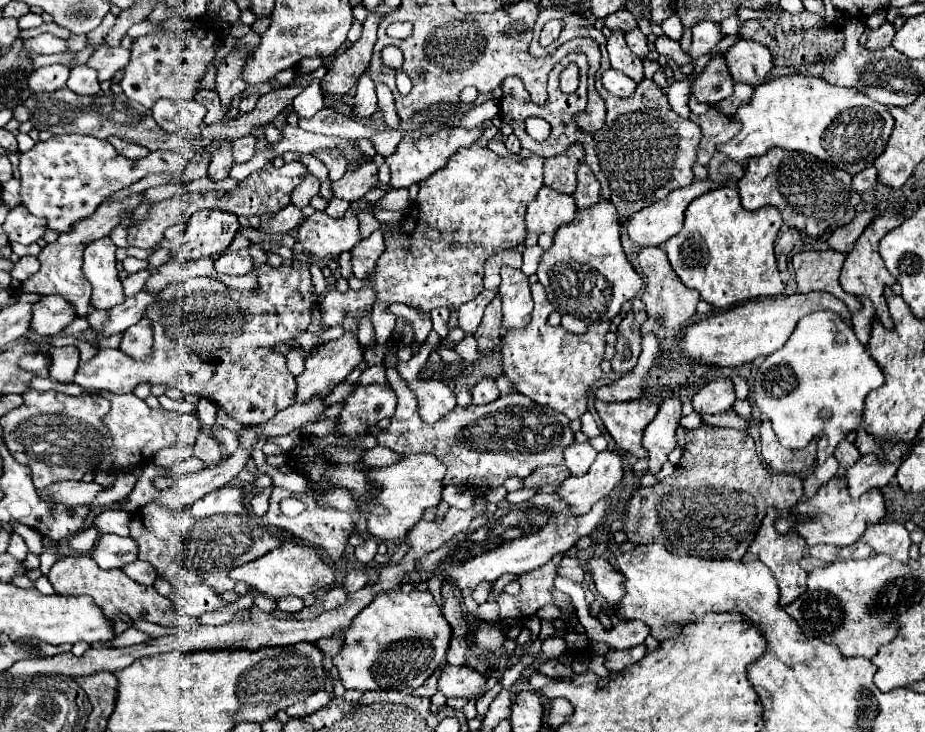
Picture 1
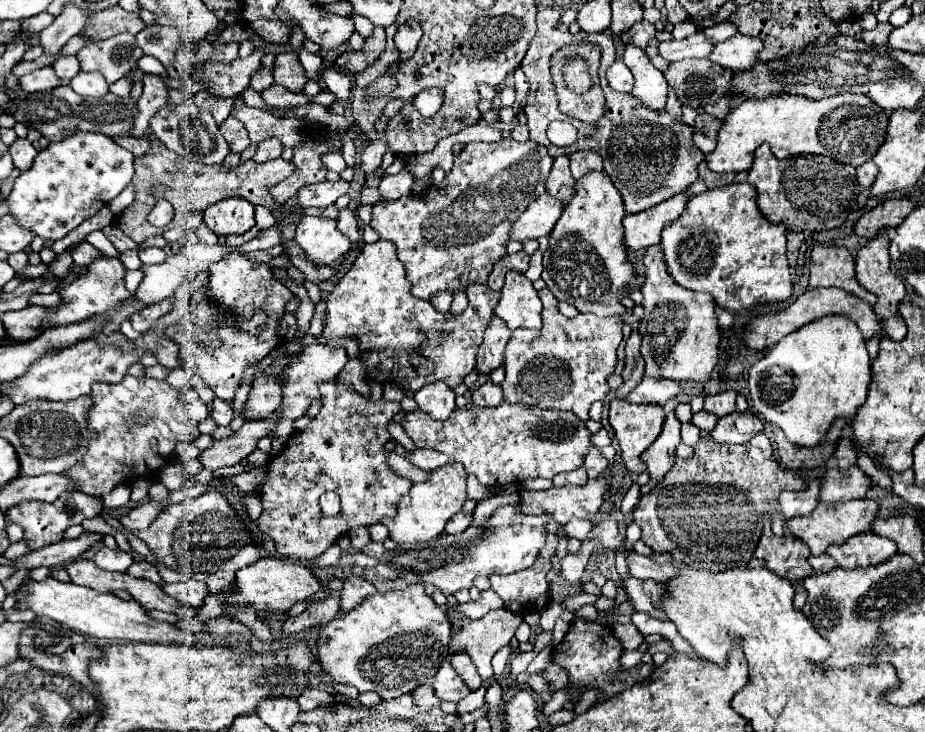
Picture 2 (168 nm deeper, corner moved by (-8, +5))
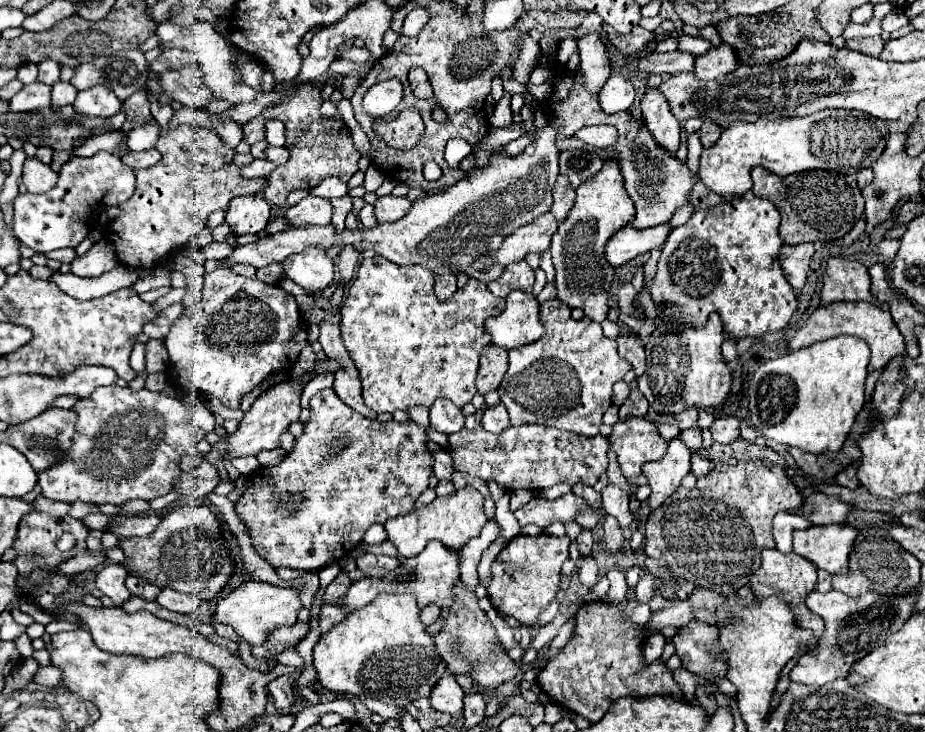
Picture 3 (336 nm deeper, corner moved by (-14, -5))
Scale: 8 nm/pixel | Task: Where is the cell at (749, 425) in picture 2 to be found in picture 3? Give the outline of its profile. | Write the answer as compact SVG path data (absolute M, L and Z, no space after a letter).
M693 454L693 464L691 464L691 470L693 470L693 474L699 478L699 476L703 476L703 474L707 474L709 470L713 470L713 460L711 458L703 458L703 456L699 456L699 454Z

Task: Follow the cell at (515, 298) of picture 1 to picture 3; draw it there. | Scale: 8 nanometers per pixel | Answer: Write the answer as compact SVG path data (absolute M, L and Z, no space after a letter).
M513 290L507 296L507 306L499 316L485 322L493 344L503 348L519 348L543 336L545 328L539 320L539 302L531 292Z

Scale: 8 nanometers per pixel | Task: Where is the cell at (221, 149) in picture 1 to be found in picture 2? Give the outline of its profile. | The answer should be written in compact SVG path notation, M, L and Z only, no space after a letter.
M229 116L219 128L221 128L225 140L229 142L231 152L239 152L241 154L249 146L249 134L247 134L247 130L245 130L241 120Z

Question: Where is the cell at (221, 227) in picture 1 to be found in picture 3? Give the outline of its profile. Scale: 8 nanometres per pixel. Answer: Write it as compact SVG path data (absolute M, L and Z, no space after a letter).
M243 196L231 200L225 224L229 224L233 236L241 234L259 234L269 222L271 206L261 196Z

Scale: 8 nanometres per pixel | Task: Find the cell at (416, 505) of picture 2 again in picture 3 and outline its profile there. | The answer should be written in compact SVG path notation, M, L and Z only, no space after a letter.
M467 486L467 488L457 488L451 496L435 498L431 504L415 508L409 514L395 516L395 520L387 520L385 530L389 534L389 540L395 544L397 552L405 558L411 558L417 556L431 540L441 540L447 548L461 550L469 538L479 536L485 522L487 516L483 512L483 496L473 486Z

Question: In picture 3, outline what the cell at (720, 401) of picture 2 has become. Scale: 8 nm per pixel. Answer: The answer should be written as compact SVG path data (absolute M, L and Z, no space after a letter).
M717 416L717 420L713 422L713 426L709 428L713 434L715 442L721 444L731 444L739 438L739 420L735 416Z

